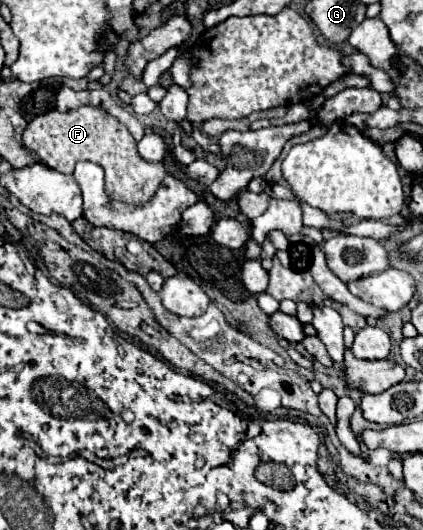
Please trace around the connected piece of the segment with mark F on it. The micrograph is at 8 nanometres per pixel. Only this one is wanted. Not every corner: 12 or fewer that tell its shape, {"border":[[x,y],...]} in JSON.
{"border":[[99,108],[51,110],[29,120],[23,144],[73,174],[105,170],[105,194],[145,204],[167,174]]}

